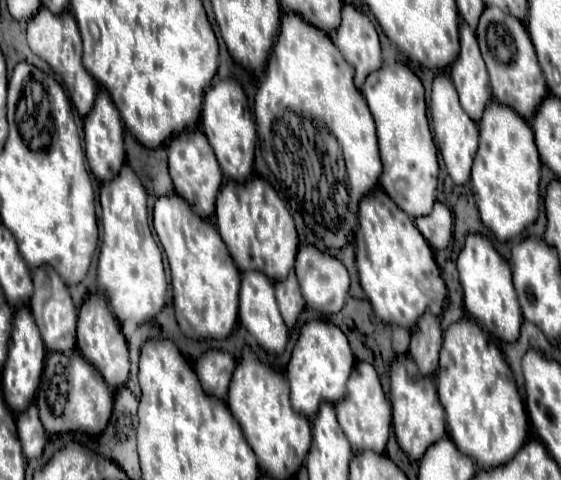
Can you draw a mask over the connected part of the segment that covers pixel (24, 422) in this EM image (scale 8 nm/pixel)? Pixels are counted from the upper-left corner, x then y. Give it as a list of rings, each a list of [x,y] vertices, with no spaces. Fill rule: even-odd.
[[[36,403],[28,405],[26,411],[18,413],[16,425],[18,425],[18,437],[20,437],[26,459],[40,457],[44,451],[44,445],[46,445],[46,431],[38,417]]]

